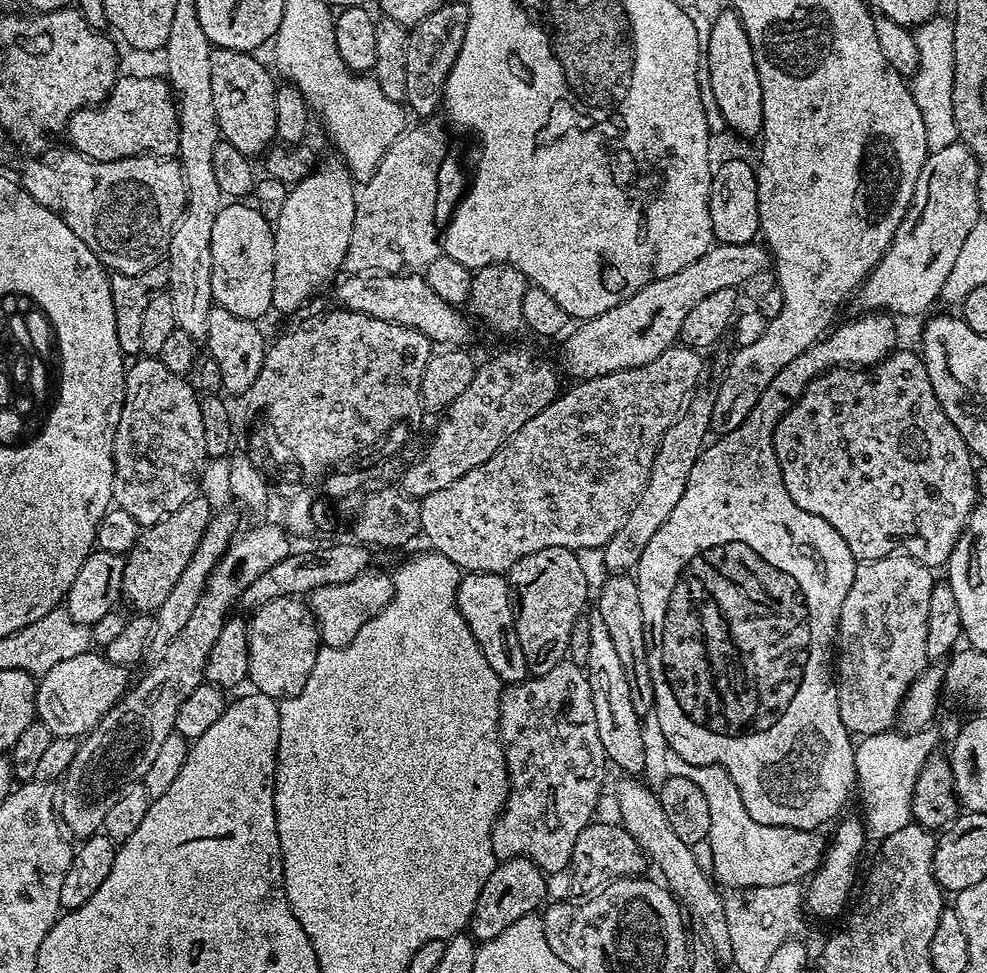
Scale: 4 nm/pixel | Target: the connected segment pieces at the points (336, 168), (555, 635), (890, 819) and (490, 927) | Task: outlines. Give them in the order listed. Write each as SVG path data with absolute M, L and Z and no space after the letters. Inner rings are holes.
M339 157L326 159L293 185L273 225L275 238L272 308L292 314L306 305L344 265L358 196L351 172Z
M570 548L538 550L538 554L526 554L526 558L514 562L506 574L512 589L518 642L522 642L522 654L526 654L526 666L532 676L554 670L567 657L574 622L585 611L588 576L576 556L579 555Z
M935 727L921 728L918 732L903 734L897 730L879 732L873 736L863 737L855 745L856 779L858 781L858 800L864 807L866 832L873 841L885 840L890 834L902 830L902 826L913 823L912 799L918 774L922 766L937 751L936 743L940 736ZM868 823L868 824L867 824Z
M525 856L499 861L490 878L486 878L486 886L482 886L482 894L478 894L478 902L474 906L470 925L471 935L480 942L498 938L498 934L502 934L506 926L518 922L518 918L533 915L545 903L544 895L547 894L548 888L544 885L544 880L546 880L545 873Z

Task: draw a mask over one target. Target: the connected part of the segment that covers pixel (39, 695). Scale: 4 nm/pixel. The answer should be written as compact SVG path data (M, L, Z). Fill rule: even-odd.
M96 650L78 654L78 658L70 658L67 662L58 662L58 666L39 677L36 686L36 714L39 723L46 725L53 736L87 736L128 691L128 672L125 665L110 662L107 655Z

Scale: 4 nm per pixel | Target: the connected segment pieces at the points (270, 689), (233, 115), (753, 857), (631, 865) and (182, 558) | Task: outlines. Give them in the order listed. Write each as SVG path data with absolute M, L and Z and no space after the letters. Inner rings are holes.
M287 596L266 602L251 613L248 625L248 680L251 687L277 702L287 696L296 696L298 690L306 686L306 678L310 678L310 670L314 670L321 647L316 615L303 599Z
M213 47L210 54L210 91L214 93L214 110L218 118L220 135L230 145L249 158L263 157L273 147L276 137L275 128L275 94L277 81L272 81L270 73L264 69L265 61L250 52L239 52L229 48Z
M671 750L665 751L664 764L673 776L690 778L702 794L706 794L706 803L710 805L710 830L708 842L713 854L715 879L728 888L743 889L758 886L779 886L783 883L794 883L811 877L821 867L826 851L826 840L816 830L807 828L779 828L766 826L762 822L754 822L750 814L746 814L746 806L742 806L742 794L738 794L738 786L734 786L734 778L726 774L719 764L698 766L691 764Z
M619 822L613 824L588 824L578 834L578 842L574 842L572 861L569 862L567 871L572 872L573 897L584 898L595 893L606 884L612 884L615 880L624 880L627 876L643 877L644 867L649 867L650 861L644 851L638 846L638 842L629 834L624 825Z
M204 494L192 497L178 510L160 520L157 524L145 527L136 540L136 545L124 556L124 587L122 596L128 604L140 614L155 613L157 608L166 602L170 590L182 578L182 570L194 558L194 550L198 550L198 542L202 542L202 534L214 515L214 507Z

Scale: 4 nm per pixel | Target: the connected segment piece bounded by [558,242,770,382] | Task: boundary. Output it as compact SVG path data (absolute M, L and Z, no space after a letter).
M713 243L706 254L702 254L702 258L678 270L678 274L670 274L642 286L638 294L626 298L626 302L618 302L618 306L606 310L606 314L579 321L575 325L576 329L573 327L563 337L564 345L560 348L560 360L558 359L563 375L573 376L571 379L579 382L654 362L658 354L679 341L686 314L690 314L690 310L694 310L694 306L702 302L702 298L707 298L718 290L739 289L746 278L758 274L758 270L769 267L769 264L770 253L763 243Z

